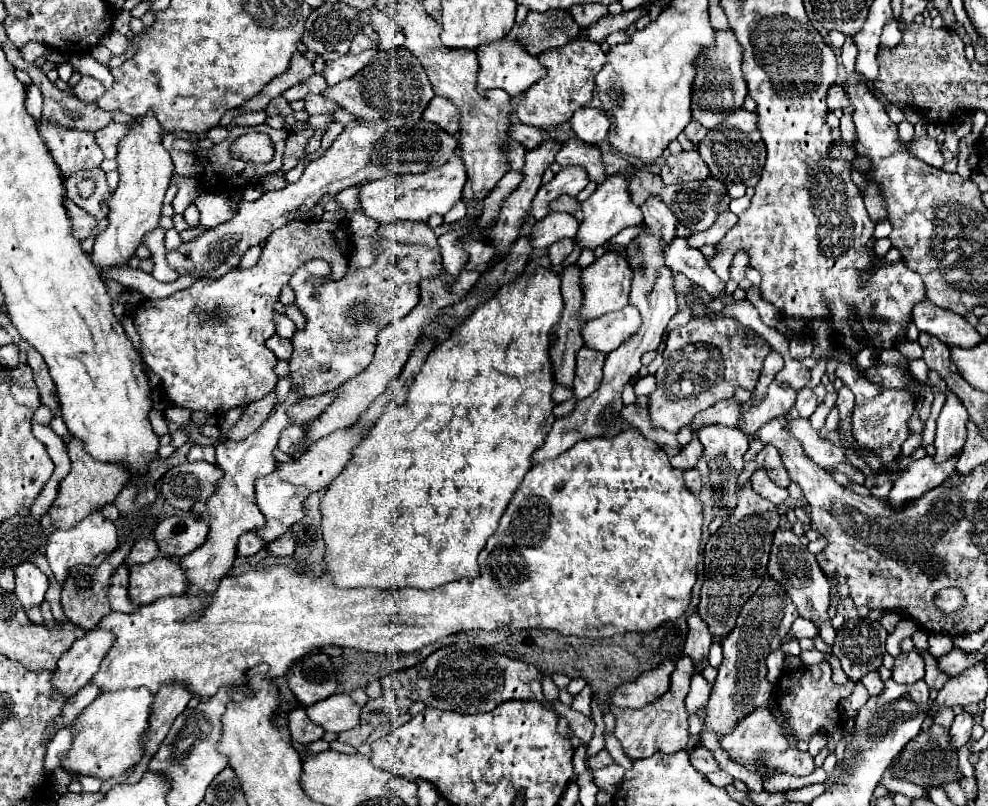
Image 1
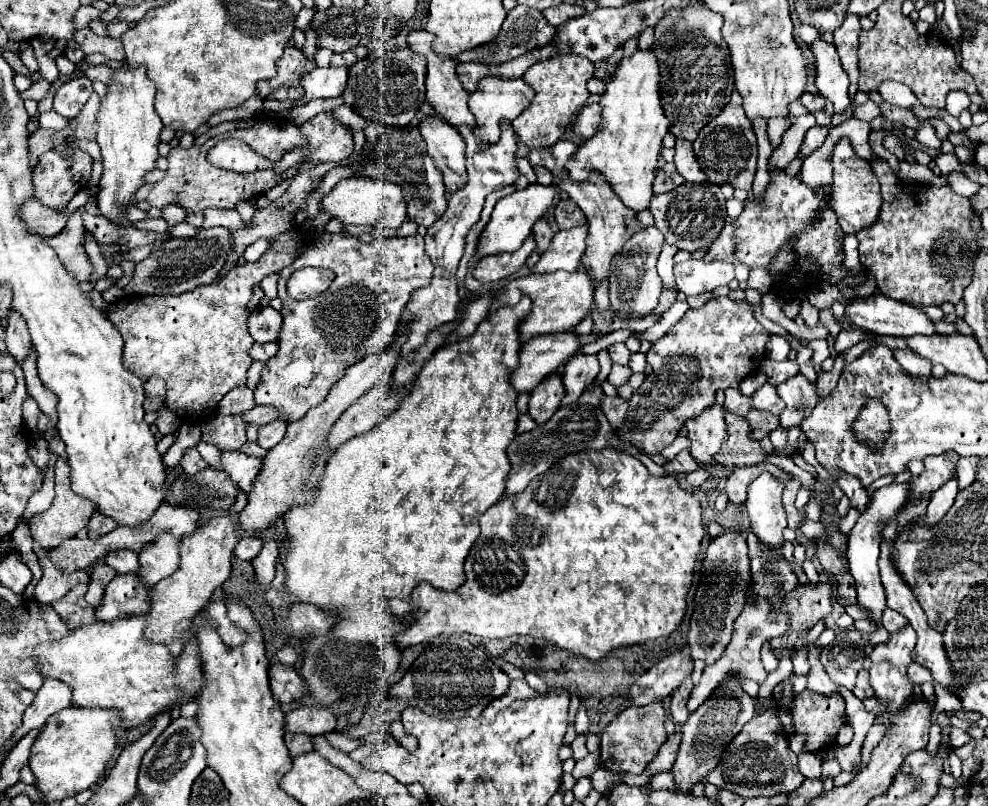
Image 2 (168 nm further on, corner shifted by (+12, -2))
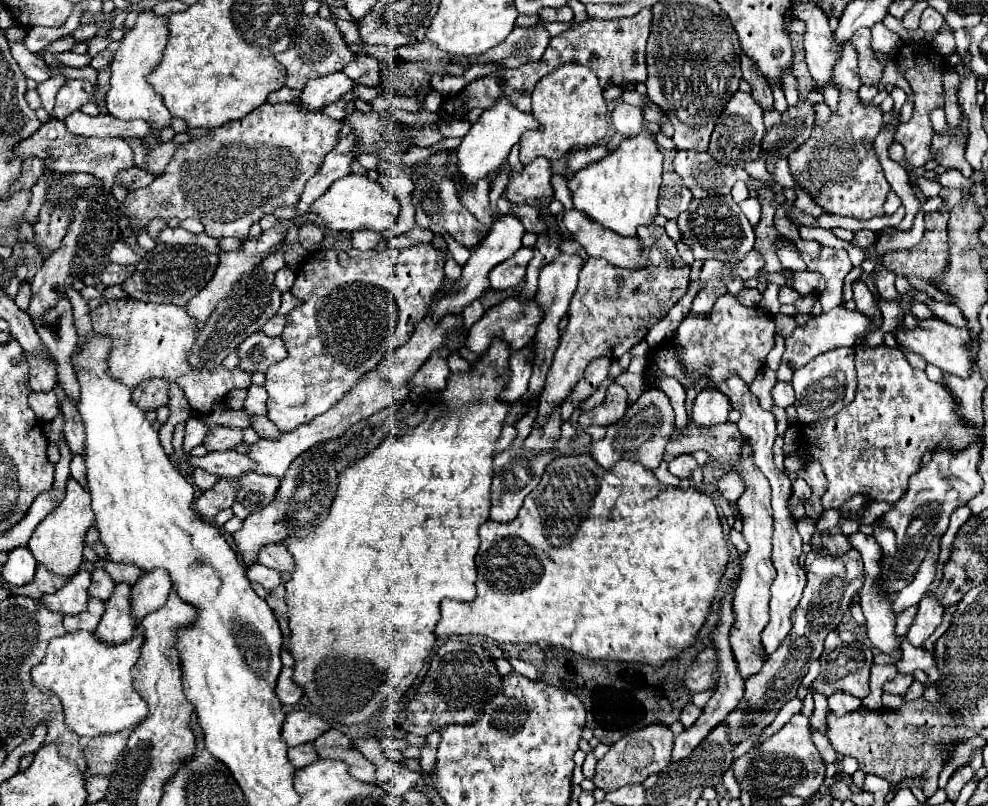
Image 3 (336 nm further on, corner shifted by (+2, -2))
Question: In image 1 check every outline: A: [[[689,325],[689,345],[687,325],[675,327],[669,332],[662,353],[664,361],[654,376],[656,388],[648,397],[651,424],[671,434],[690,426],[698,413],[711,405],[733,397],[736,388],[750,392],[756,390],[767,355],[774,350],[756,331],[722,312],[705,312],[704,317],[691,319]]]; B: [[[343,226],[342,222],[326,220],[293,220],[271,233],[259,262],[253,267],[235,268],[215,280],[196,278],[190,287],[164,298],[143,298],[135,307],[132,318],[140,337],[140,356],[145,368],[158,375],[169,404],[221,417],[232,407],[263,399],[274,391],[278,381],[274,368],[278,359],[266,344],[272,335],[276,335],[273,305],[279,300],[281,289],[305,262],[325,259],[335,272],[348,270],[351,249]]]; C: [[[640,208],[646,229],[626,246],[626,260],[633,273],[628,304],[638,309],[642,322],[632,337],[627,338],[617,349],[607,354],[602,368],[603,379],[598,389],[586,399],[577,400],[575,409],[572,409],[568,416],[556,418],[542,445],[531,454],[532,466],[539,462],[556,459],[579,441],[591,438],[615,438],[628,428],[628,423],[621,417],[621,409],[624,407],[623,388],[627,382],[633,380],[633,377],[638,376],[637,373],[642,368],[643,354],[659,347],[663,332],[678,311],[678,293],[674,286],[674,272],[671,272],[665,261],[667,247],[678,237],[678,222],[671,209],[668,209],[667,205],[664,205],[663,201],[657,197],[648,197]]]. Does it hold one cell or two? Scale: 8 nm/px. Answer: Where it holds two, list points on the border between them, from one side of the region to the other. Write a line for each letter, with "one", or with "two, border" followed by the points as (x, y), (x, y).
A: one
B: one
C: one

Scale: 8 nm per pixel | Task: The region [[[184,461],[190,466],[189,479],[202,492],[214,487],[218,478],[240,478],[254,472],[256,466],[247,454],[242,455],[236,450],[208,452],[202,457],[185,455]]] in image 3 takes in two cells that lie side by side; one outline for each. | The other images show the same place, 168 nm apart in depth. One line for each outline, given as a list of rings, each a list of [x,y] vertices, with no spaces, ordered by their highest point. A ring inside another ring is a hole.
[[[236,450],[208,452],[202,457],[185,455],[184,461],[192,468],[204,469],[216,475],[217,478],[243,476],[248,472],[254,472],[254,463],[247,454],[242,455]]]
[[[198,468],[190,469],[189,479],[192,484],[197,485],[202,492],[208,491],[211,487],[214,487],[215,483],[218,481],[216,475],[212,475],[212,473]]]

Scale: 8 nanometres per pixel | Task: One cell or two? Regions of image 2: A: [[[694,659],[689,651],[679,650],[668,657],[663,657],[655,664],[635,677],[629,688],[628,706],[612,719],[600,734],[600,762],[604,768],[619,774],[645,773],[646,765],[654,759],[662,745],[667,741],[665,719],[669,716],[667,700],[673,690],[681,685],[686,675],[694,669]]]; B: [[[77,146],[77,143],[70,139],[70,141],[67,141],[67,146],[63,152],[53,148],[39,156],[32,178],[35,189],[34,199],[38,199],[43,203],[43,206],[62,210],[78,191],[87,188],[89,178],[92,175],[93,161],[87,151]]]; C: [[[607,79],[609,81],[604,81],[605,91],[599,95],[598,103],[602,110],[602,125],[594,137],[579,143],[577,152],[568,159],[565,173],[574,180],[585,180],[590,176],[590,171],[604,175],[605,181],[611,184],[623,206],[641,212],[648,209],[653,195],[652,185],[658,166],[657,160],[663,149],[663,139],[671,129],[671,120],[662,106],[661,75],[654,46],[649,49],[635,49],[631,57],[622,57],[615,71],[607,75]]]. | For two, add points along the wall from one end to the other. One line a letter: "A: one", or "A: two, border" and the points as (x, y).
A: two, border (666, 701), (659, 699), (644, 705), (630, 705)
B: one
C: one

